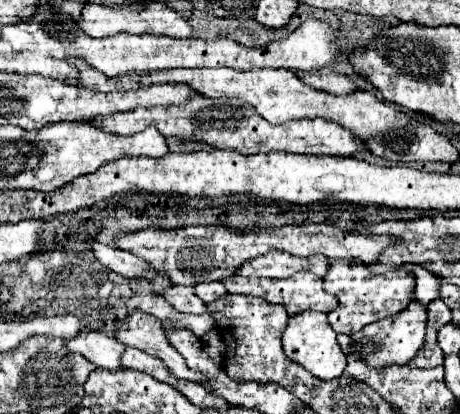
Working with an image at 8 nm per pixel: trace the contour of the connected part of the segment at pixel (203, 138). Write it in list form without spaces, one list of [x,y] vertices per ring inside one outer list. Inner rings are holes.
[[[192,96],[188,102],[178,106],[150,106],[150,108],[134,108],[132,112],[118,112],[112,116],[96,116],[88,120],[92,126],[118,134],[130,136],[148,126],[156,126],[162,136],[176,136],[182,140],[204,142],[212,148],[230,148],[242,154],[258,154],[258,152],[294,152],[308,156],[350,156],[358,150],[364,150],[364,144],[356,142],[356,138],[332,124],[324,118],[314,120],[288,120],[280,126],[268,124],[252,106],[234,106],[222,104],[222,100],[210,100],[206,96]]]

